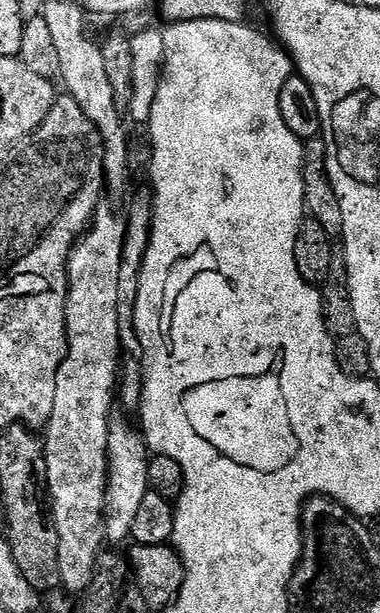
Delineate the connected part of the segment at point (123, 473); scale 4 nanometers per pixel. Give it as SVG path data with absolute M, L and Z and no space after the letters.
M111 422L108 433L108 474L106 477L106 539L109 542L122 543L130 539L132 520L140 510L140 501L144 501L150 490L148 481L148 448L142 432L130 423Z

